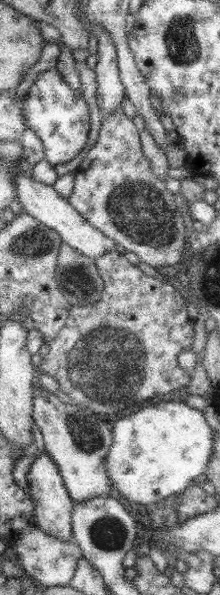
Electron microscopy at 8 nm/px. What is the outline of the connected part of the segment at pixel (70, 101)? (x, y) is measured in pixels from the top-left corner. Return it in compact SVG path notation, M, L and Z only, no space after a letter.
M56 67L40 73L31 86L24 101L24 117L27 129L36 131L45 149L45 158L52 165L70 163L76 159L88 143L90 135L90 109L88 103L80 97L79 91L74 91L66 85L64 77Z

